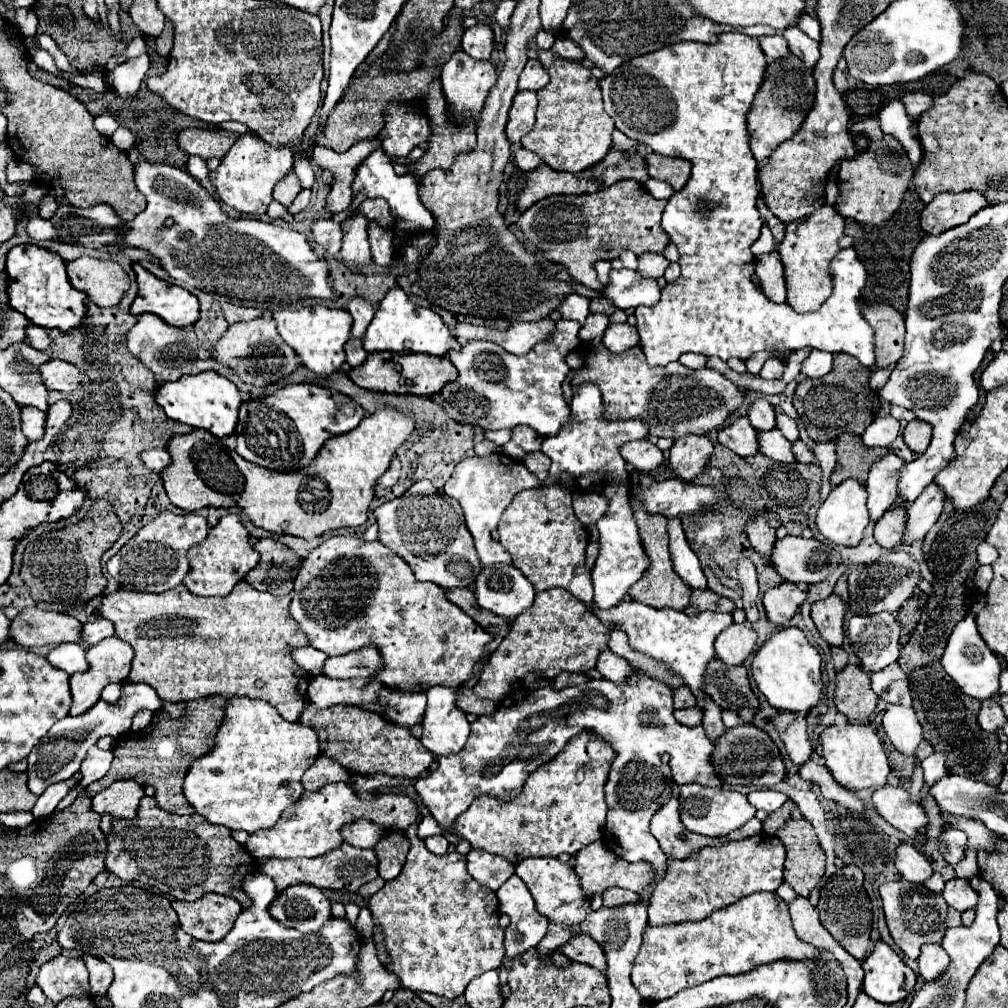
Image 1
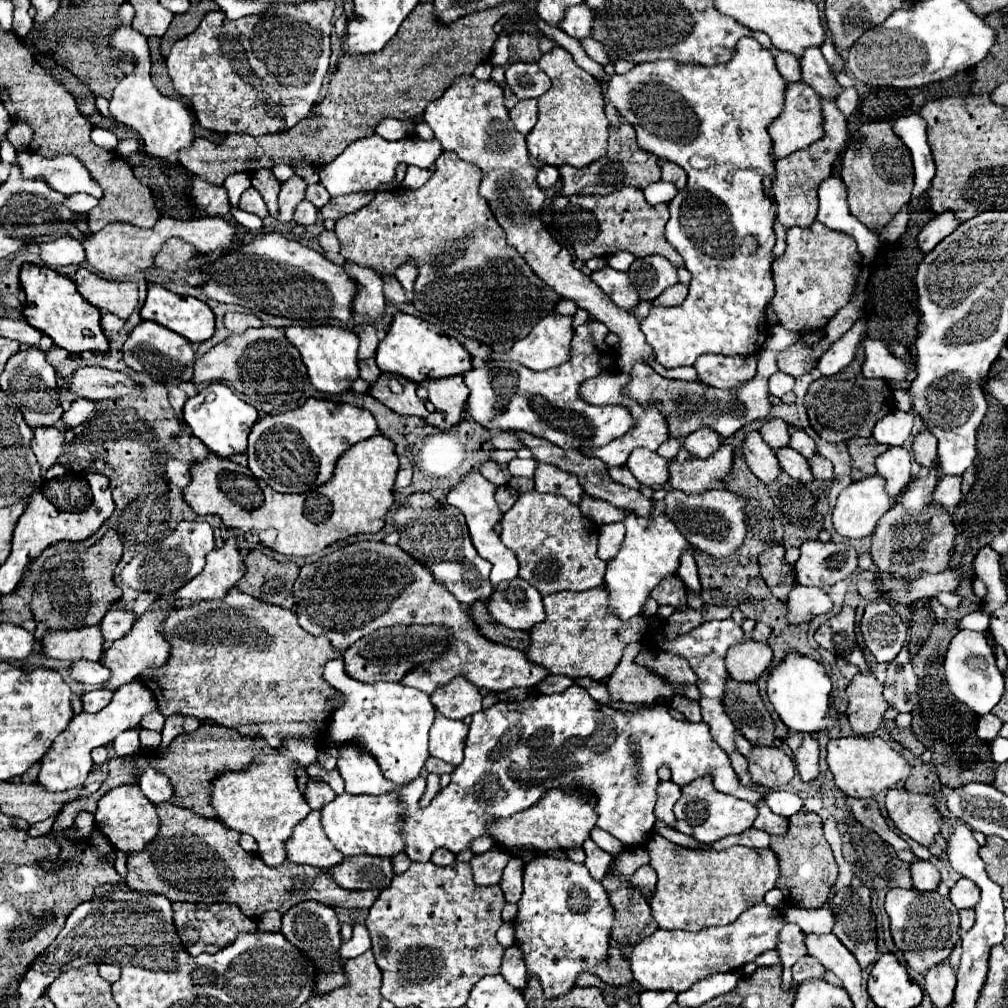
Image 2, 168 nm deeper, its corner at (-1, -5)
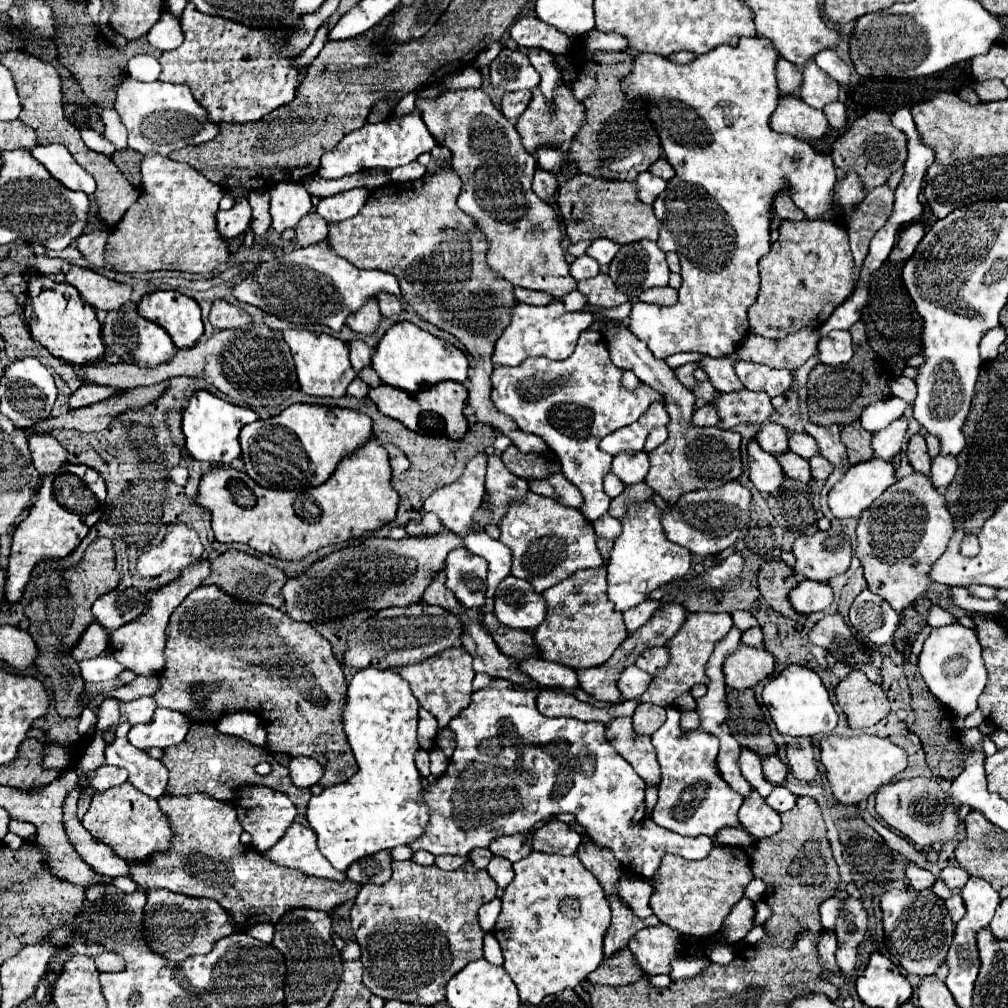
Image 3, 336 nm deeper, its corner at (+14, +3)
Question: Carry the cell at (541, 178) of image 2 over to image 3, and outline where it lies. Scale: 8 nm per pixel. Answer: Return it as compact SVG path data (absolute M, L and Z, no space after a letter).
M541 169L535 171L533 177L533 191L537 197L541 197L543 201L551 201L551 205L555 205L555 195L557 195L557 179L555 175L549 175Z

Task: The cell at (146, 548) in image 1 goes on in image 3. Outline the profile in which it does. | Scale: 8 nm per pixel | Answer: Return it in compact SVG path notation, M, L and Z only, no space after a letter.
M175 523L159 547L153 547L139 557L137 569L143 577L157 577L165 571L183 571L199 561L201 555L203 545L197 533L185 523Z

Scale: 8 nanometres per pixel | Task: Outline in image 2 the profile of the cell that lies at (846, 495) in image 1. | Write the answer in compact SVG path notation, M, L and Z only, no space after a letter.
M878 475L854 481L836 499L836 505L834 505L834 511L832 511L834 531L838 535L842 535L844 539L864 539L864 537L872 535L878 519L890 509L890 505L892 503L890 503L890 499L884 491L884 481L878 479Z

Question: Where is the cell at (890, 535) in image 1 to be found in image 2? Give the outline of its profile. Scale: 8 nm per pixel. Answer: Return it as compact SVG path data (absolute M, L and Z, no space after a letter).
M932 469L926 479L912 481L902 497L890 507L876 531L872 533L872 557L882 573L892 573L902 579L912 579L920 571L938 573L948 567L948 559L954 549L954 527L948 511L940 511L940 507L932 505L932 491L936 487L936 471Z

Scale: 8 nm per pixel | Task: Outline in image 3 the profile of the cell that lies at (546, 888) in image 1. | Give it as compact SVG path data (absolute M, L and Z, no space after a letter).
M533 851L529 857L513 863L515 879L505 889L503 909L493 929L505 955L505 971L517 985L523 1005L537 1005L551 993L575 989L603 961L603 937L611 923L611 909L599 881L583 867L577 855L549 855Z

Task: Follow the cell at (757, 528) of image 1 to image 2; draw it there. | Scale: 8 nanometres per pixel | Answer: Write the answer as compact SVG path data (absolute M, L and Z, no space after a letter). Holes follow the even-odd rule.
M776 543L768 551L764 551L764 555L758 557L758 565L760 565L760 575L770 587L770 591L780 601L786 601L794 581L792 581L792 565L784 561L784 547ZM784 565L786 565L786 573L784 573Z

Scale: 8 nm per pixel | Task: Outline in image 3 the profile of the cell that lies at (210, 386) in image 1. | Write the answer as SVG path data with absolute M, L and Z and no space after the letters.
M197 391L191 399L189 399L189 407L183 411L183 433L185 433L185 451L191 459L195 461L205 461L211 465L219 465L219 467L229 467L233 459L241 457L241 445L239 445L239 431L247 425L257 421L259 415L253 409L247 407L237 407L231 405L215 395L211 395L209 391Z

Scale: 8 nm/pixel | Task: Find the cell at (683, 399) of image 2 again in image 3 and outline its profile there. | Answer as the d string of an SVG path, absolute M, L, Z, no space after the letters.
M735 391L735 393L719 393L719 397L713 401L721 415L721 427L731 429L739 423L753 423L763 425L771 413L771 397L765 393L753 393L753 391Z

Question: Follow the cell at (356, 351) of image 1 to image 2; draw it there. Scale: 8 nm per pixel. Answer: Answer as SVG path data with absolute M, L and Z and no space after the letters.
M366 359L366 361L360 361L358 363L360 367L360 377L366 381L366 383L374 383L380 375L380 369L376 367L376 361L374 359Z

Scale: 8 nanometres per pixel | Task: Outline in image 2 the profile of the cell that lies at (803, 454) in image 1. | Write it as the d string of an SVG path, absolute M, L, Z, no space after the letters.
M812 455L808 459L810 463L810 471L816 479L832 479L832 463L828 463L828 459L820 457L820 455Z

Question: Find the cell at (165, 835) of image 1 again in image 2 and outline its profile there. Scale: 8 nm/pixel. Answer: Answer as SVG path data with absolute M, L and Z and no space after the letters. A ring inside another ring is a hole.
M158 803L156 815L160 819L156 837L142 851L128 855L128 873L124 883L132 891L158 893L168 897L172 903L236 903L242 913L254 921L258 921L260 915L270 909L284 913L288 907L304 899L314 899L330 907L370 909L380 893L376 889L340 889L326 871L308 865L284 861L280 867L268 867L258 855L252 855L240 847L238 831L232 831L214 819L204 819L188 809L180 809L172 803ZM296 881L304 881L308 887L294 893Z

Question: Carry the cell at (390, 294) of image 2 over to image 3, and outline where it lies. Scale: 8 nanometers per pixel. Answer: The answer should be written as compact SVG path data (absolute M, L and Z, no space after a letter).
M381 293L381 295L377 297L377 301L379 301L379 307L381 307L381 315L383 315L383 317L399 315L399 313L403 311L399 299L393 297L393 295L389 295L389 293Z

